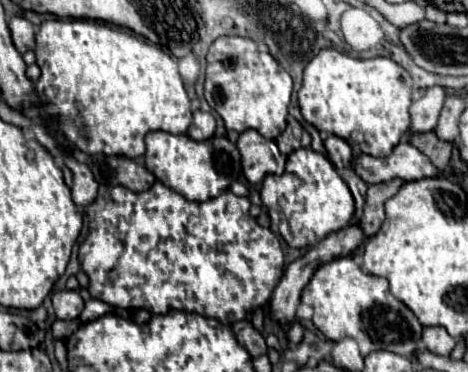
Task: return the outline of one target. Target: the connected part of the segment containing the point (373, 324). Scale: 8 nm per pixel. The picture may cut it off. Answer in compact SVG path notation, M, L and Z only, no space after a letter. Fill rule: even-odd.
M352 254L325 262L315 270L301 294L301 302L315 308L313 324L333 342L345 336L353 338L363 356L373 350L389 350L401 356L413 354L423 332L421 322L389 292L385 278L363 274L361 264L362 257Z

